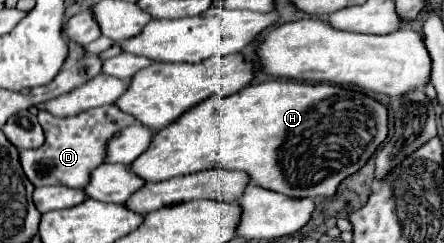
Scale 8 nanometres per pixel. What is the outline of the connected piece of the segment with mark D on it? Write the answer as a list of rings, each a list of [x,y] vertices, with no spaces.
[[[100,106],[100,108],[92,108],[92,110],[82,112],[82,114],[78,114],[78,116],[72,116],[72,118],[56,118],[56,116],[48,114],[48,112],[40,110],[40,112],[38,112],[38,120],[40,120],[40,126],[44,128],[46,142],[44,142],[40,148],[36,148],[36,150],[20,150],[20,164],[22,164],[22,170],[24,170],[24,174],[28,176],[28,180],[30,180],[34,186],[54,186],[54,184],[60,184],[60,186],[68,186],[68,188],[84,188],[84,186],[86,186],[86,182],[88,182],[90,172],[92,172],[96,166],[100,166],[100,164],[102,164],[102,160],[104,160],[104,146],[106,146],[106,140],[108,140],[114,132],[118,132],[118,130],[122,130],[122,128],[126,128],[126,126],[134,124],[134,118],[132,118],[132,116],[128,116],[128,114],[124,114],[124,112],[120,112],[116,106]]]

